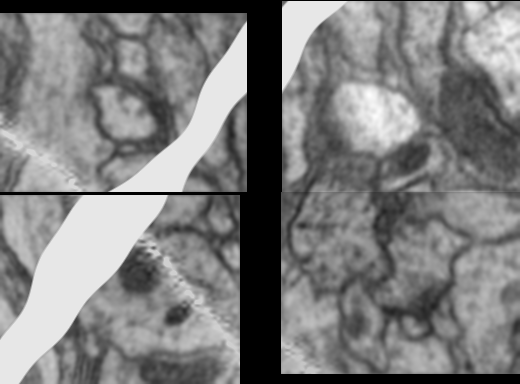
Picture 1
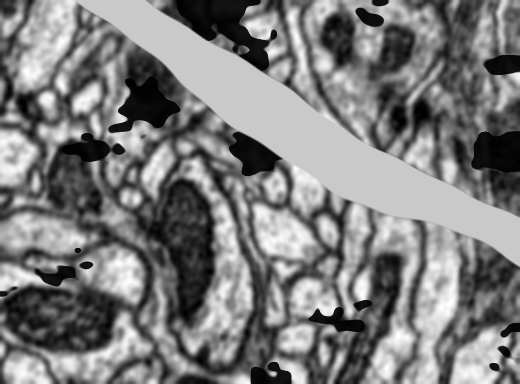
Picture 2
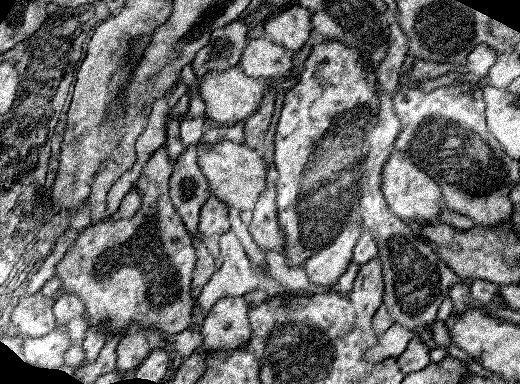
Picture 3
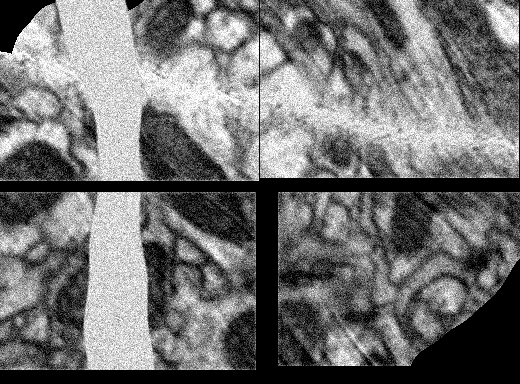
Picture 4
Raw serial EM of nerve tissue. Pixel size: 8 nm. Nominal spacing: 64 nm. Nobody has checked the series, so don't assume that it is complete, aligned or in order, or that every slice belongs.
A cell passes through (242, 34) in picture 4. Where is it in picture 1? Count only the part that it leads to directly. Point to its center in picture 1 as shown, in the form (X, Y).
(129, 19)

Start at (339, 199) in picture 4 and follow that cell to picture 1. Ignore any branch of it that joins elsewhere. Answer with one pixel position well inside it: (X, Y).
(220, 216)

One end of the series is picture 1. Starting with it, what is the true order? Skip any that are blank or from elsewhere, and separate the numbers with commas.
1, 2, 3, 4

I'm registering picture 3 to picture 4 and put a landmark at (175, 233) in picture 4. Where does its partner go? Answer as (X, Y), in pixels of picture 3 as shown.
(371, 228)

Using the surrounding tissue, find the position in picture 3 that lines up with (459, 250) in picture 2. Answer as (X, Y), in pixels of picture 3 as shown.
(75, 82)

